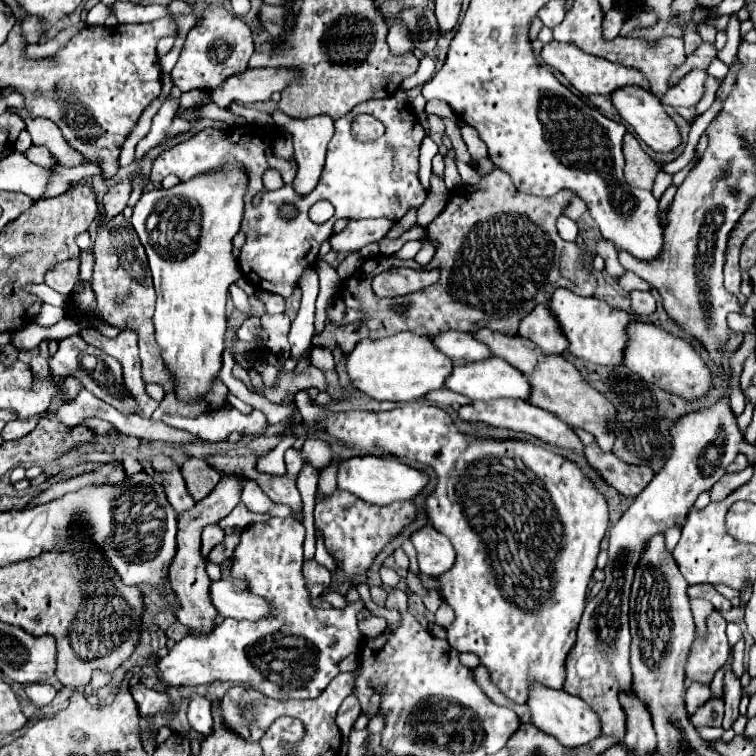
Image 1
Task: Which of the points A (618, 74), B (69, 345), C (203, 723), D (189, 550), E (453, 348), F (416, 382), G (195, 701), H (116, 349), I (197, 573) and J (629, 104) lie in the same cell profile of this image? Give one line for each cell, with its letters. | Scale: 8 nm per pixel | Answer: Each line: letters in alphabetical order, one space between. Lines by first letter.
A
B
C G
D I
E
F
H
J

